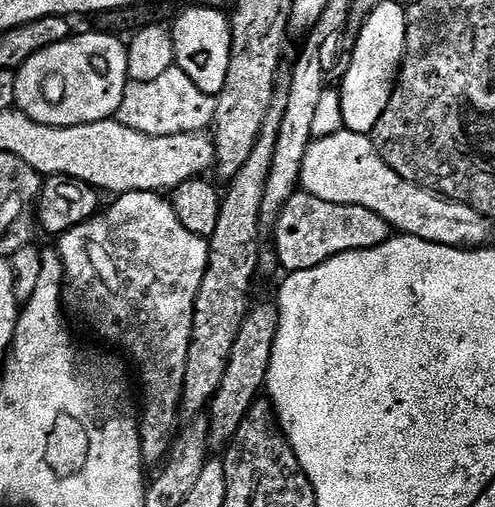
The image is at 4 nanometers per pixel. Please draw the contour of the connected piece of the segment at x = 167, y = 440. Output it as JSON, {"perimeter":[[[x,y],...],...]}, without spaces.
{"perimeter":[[[126,191],[115,196],[112,204],[105,206],[103,210],[87,219],[82,225],[64,232],[58,239],[60,259],[64,262],[64,277],[67,283],[66,291],[70,296],[76,295],[76,307],[84,314],[84,319],[105,339],[108,343],[121,343],[126,354],[132,358],[134,366],[140,370],[140,387],[144,390],[144,411],[139,412],[140,440],[142,441],[142,453],[145,464],[163,464],[172,450],[173,440],[176,439],[178,428],[182,420],[182,404],[184,402],[184,382],[186,381],[186,359],[190,357],[190,337],[194,325],[194,305],[198,301],[198,289],[202,285],[202,277],[206,273],[208,264],[208,240],[190,233],[186,225],[174,213],[171,202],[163,194],[155,191]]]}

